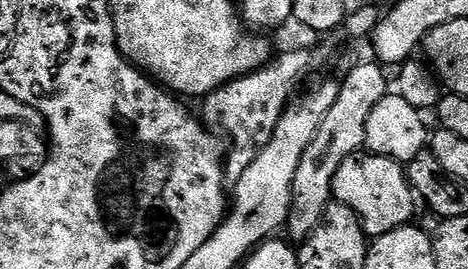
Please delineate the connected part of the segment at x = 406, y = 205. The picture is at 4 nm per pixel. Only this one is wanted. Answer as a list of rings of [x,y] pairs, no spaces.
[[[372,153],[352,155],[343,161],[343,165],[339,165],[339,173],[335,173],[333,178],[333,199],[357,214],[361,228],[369,237],[410,226],[418,207],[406,168],[391,157]]]

